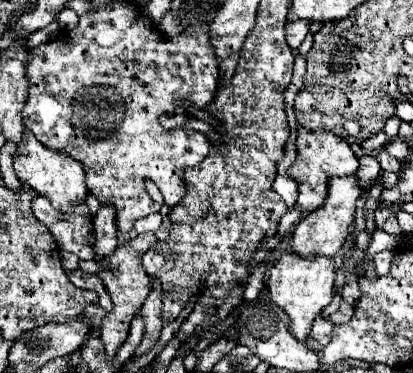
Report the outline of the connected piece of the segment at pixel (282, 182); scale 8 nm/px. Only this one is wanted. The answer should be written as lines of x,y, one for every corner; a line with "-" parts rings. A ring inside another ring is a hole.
276,176
274,180
274,190
282,196
282,200
286,202
288,208
292,208
296,204
296,196
298,196
298,184
294,184
290,180
290,176

